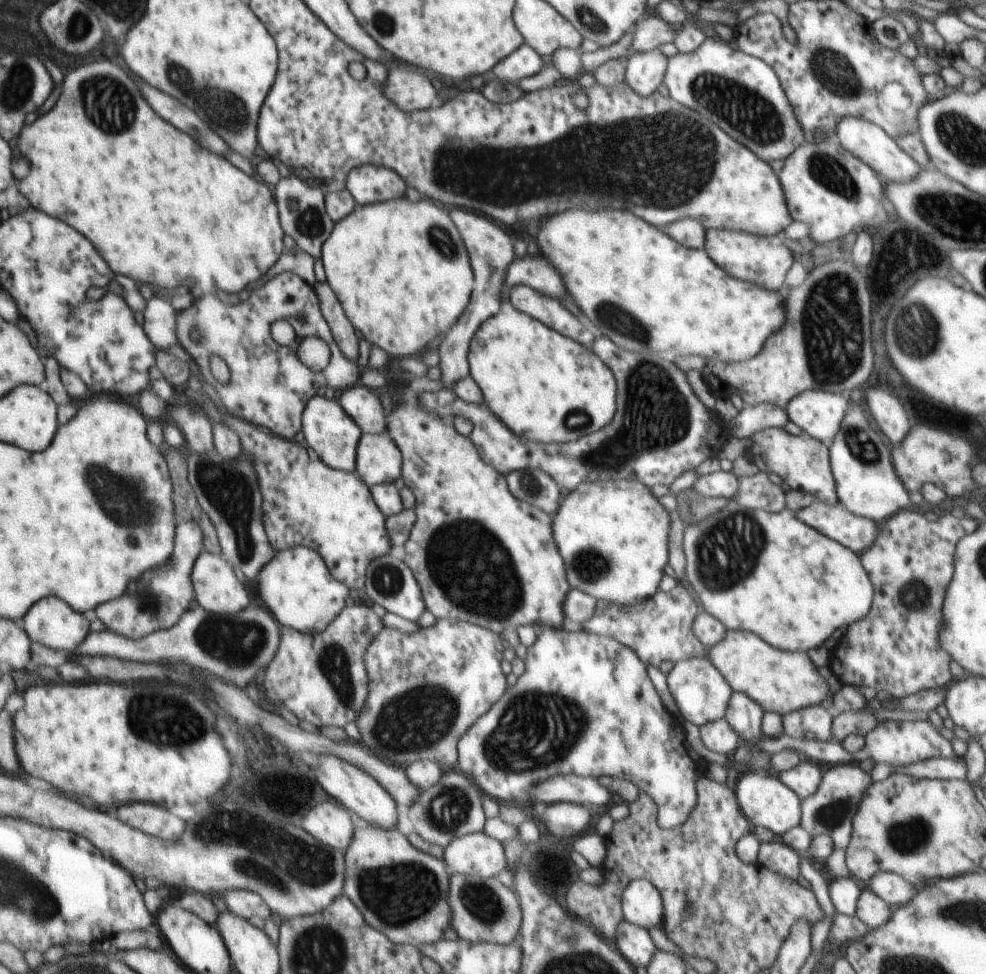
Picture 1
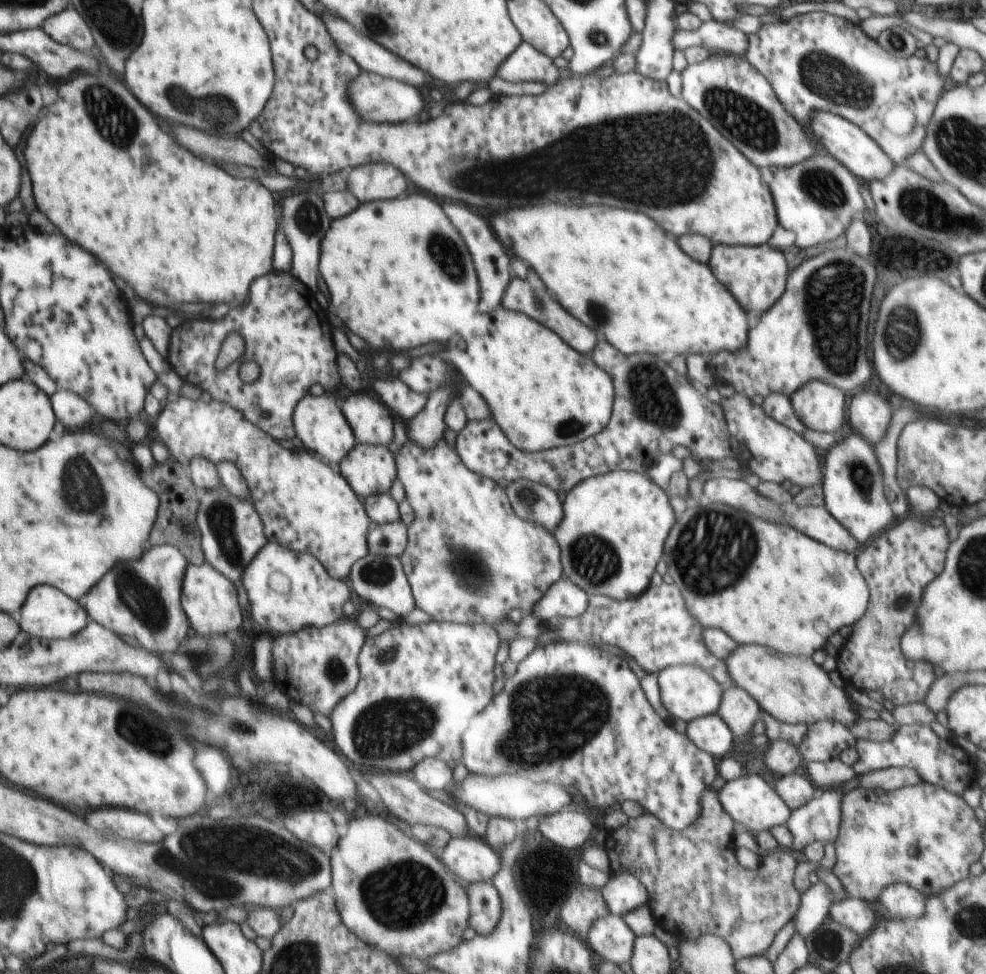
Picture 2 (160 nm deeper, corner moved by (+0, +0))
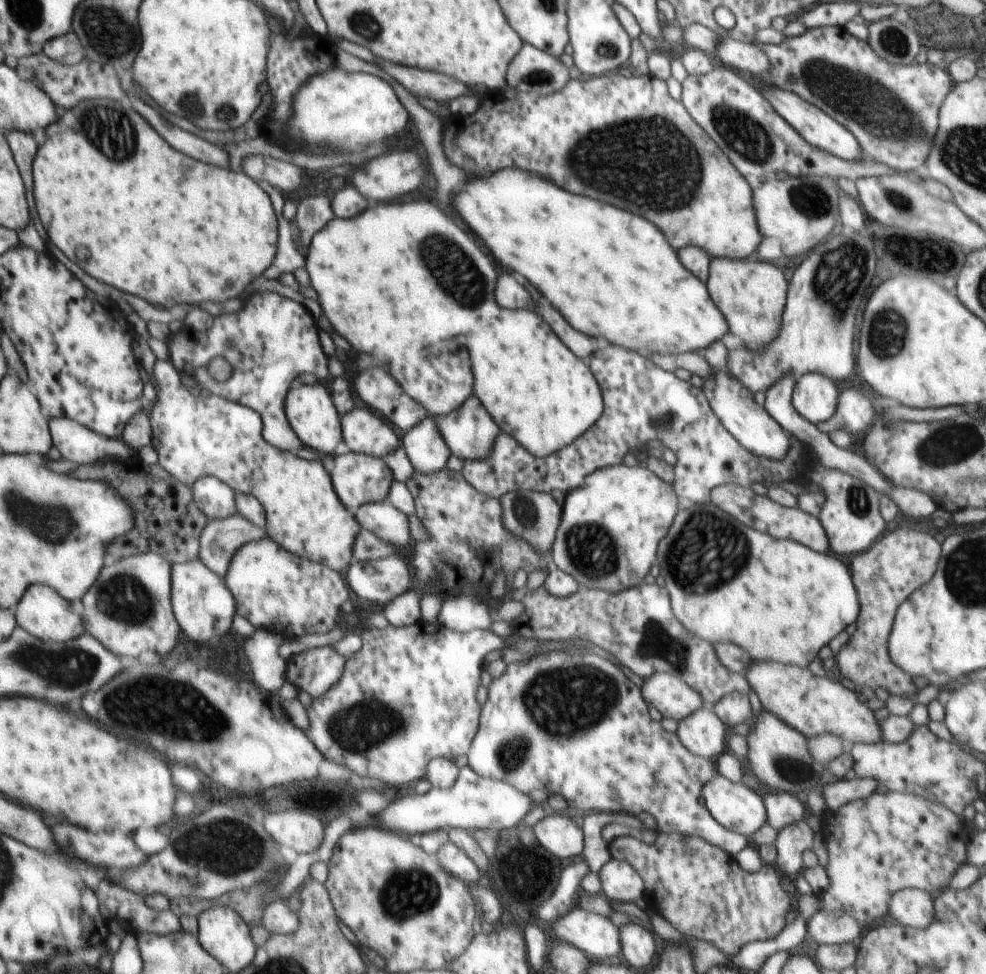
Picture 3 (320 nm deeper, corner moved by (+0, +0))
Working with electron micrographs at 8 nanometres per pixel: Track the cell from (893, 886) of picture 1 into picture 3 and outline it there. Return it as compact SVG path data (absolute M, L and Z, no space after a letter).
M903 888L893 894L889 913L902 925L923 929L934 920L934 898L920 889Z

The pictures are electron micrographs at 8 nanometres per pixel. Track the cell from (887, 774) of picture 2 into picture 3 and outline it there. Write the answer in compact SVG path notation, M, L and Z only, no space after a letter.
M872 778L838 779L823 786L822 798L826 803L827 812L834 812L849 802L868 798L876 792L878 786L878 782Z

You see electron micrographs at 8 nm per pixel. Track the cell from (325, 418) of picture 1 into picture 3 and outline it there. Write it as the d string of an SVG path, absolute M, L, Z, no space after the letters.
M295 382L288 389L284 401L286 418L298 438L307 447L320 453L322 456L334 456L336 446L343 441L341 418L333 403L331 394L320 383L314 385Z

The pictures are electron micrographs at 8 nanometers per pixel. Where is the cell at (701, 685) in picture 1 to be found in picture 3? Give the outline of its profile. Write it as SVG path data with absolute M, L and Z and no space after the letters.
M670 673L653 674L640 688L648 706L654 706L664 718L679 721L703 706L701 694Z

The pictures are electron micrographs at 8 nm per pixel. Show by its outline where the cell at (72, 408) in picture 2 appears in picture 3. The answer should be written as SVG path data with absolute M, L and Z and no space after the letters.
M63 413L48 423L53 445L64 460L76 464L92 464L104 458L137 456L137 452L122 439L100 436L79 422L66 418Z

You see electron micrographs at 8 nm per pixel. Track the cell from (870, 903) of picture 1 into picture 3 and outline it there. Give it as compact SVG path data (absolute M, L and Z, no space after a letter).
M816 909L807 923L807 936L812 947L855 943L859 940L860 925L854 917L840 911Z

